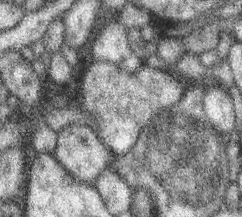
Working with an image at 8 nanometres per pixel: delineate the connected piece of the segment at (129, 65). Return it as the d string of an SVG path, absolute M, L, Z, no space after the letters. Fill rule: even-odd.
M114 17L109 23L95 34L91 44L91 58L93 62L102 61L115 65L119 70L131 74L144 62L137 58L127 45L126 29Z

